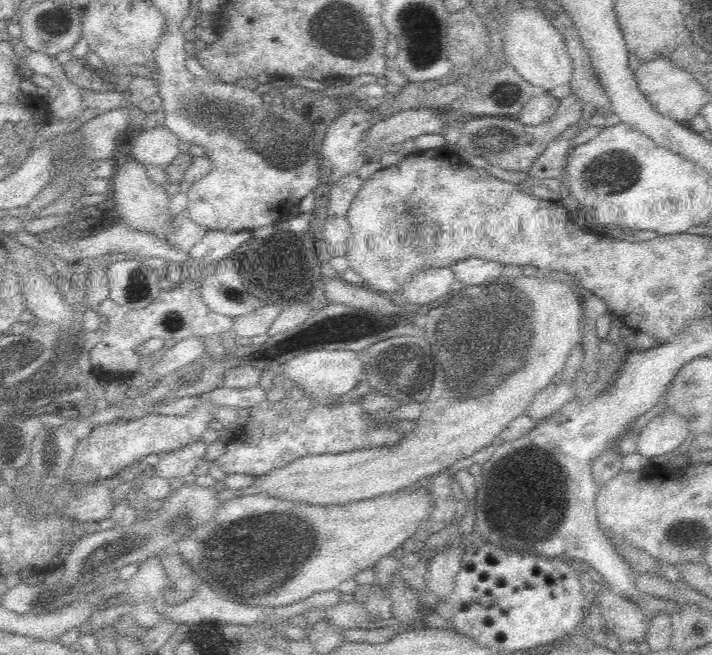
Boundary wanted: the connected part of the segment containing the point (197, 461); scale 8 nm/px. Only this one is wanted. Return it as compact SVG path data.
M188 443L182 448L165 452L162 454L162 460L158 464L159 476L166 476L166 478L172 478L172 476L178 476L178 478L188 479L188 472L194 473L197 466L206 461L204 455L206 454L207 445L203 443L192 444Z

